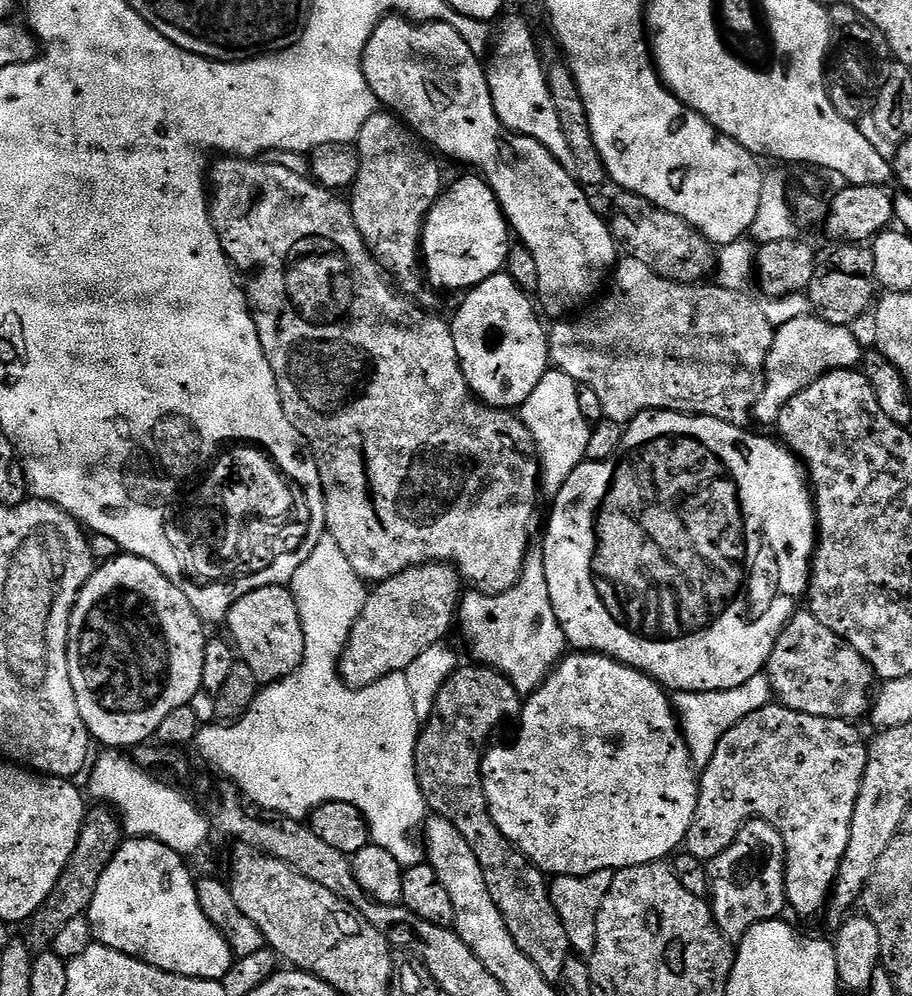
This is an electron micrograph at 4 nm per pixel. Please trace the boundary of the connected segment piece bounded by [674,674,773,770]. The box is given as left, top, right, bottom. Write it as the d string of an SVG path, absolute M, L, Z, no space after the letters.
M761 674L750 678L750 682L742 682L742 686L734 686L725 692L678 692L674 696L674 711L680 721L680 731L684 733L684 741L692 752L692 762L697 769L703 770L710 758L714 758L714 750L718 750L718 742L722 742L722 734L730 730L746 714L754 714L754 710L762 710L773 699L772 687L767 675Z

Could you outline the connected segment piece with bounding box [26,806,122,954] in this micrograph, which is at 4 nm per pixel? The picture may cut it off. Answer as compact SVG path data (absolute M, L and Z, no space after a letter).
M107 806L92 807L87 809L84 825L78 838L78 846L74 850L66 870L62 870L50 898L46 898L46 902L42 902L42 906L35 912L32 919L27 921L26 943L33 953L49 951L54 938L58 938L58 934L66 926L66 922L87 913L88 907L94 902L94 890L98 890L98 882L102 882L102 874L106 870L106 866L120 848L122 825L117 813Z

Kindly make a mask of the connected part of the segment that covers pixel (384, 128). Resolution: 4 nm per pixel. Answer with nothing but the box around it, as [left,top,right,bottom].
[350,110,442,298]

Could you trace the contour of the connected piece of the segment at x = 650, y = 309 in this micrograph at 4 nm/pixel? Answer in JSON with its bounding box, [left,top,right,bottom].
[548,258,774,426]

